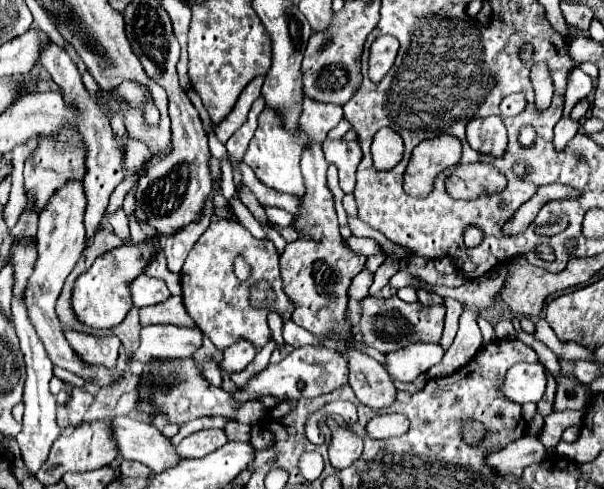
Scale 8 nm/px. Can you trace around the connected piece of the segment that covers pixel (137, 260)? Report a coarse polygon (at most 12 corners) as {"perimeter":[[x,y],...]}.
{"perimeter":[[155,237],[121,245],[75,279],[71,307],[93,329],[119,325]]}

